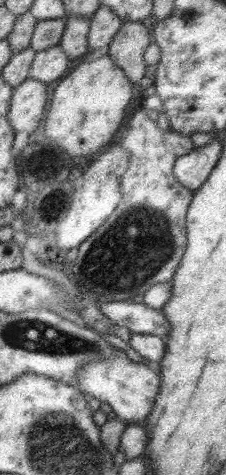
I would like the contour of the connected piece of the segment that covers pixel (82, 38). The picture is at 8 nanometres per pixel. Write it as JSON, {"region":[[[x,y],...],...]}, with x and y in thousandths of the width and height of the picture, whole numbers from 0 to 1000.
{"region":[[[367,34],[288,38],[279,69],[270,72],[257,95],[310,126],[354,122],[389,105],[389,61],[394,40]]]}

